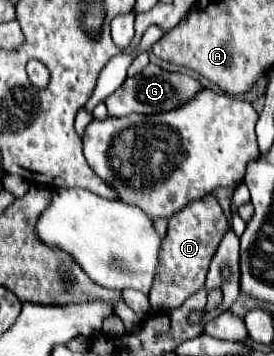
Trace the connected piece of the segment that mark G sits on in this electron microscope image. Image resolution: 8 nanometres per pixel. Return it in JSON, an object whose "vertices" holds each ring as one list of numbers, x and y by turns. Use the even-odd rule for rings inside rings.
{"vertices":[[149,64,143,72,139,72,133,78,127,78,121,88,117,88,107,100,105,106,109,110,109,116,129,116,133,112,137,114,159,114,169,112,173,108,179,108,187,100,191,100,201,90,201,84,193,80,187,74,173,74,165,72,155,64]]}

